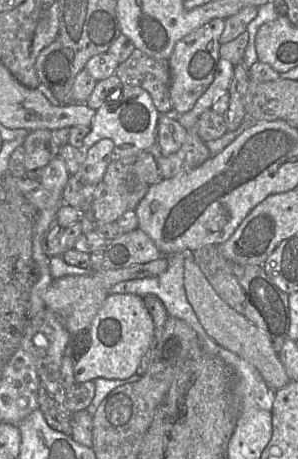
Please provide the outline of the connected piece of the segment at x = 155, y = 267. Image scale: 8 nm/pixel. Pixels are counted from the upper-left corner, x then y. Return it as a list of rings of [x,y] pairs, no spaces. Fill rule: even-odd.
[[[166,256],[123,269],[102,269],[85,275],[69,275],[54,279],[43,293],[43,300],[48,309],[62,321],[67,331],[73,335],[88,329],[94,316],[110,294],[110,289],[119,282],[131,279],[154,277],[162,274],[168,267]]]

